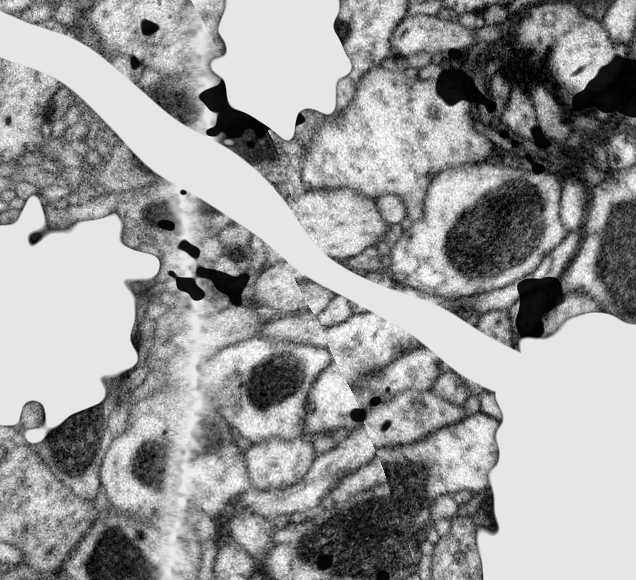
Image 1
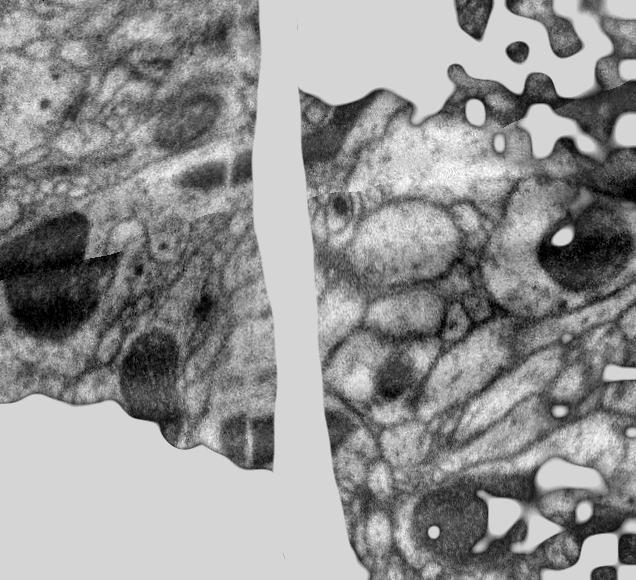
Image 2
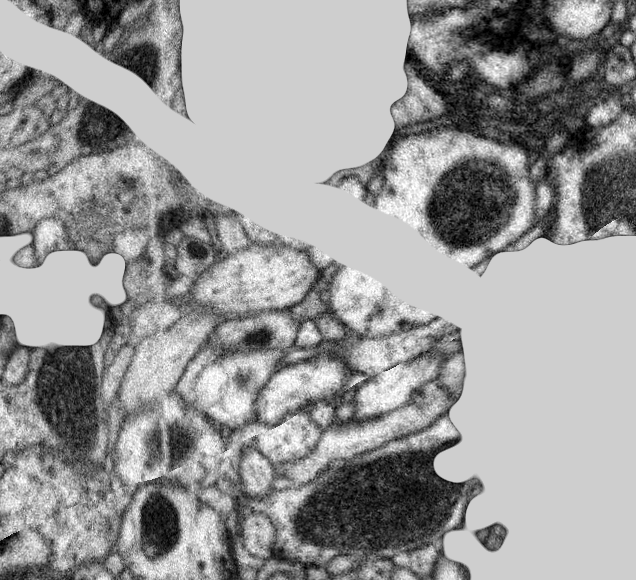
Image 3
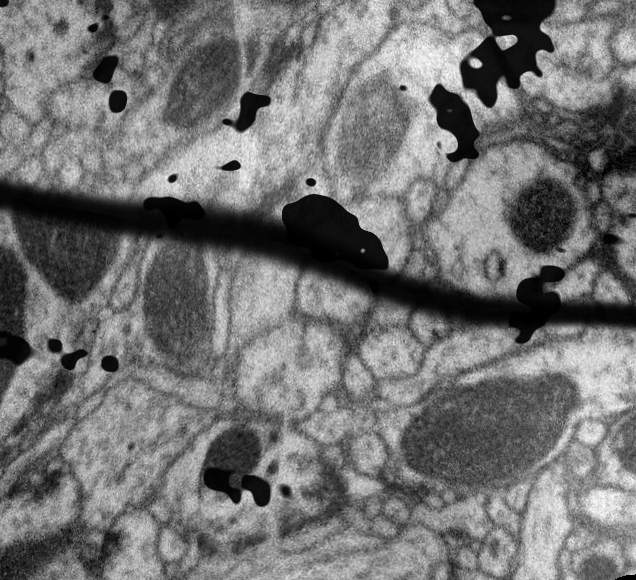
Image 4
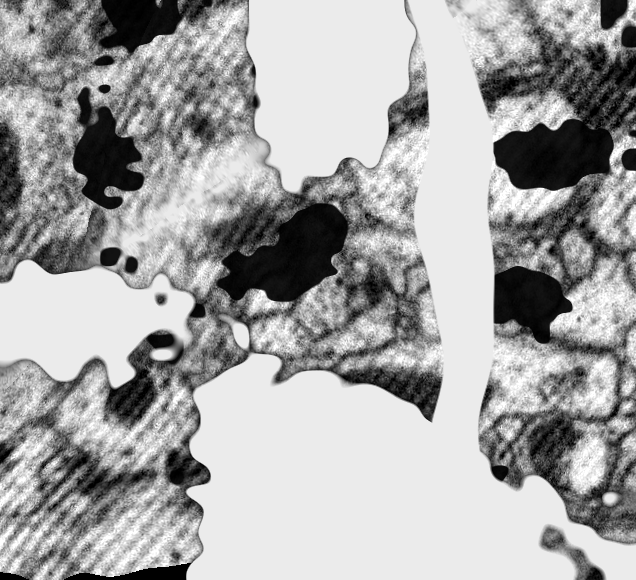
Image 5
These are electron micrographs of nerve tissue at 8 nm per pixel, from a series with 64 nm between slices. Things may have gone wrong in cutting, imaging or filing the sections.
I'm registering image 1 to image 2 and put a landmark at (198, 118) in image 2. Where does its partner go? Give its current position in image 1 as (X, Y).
(185, 104)

